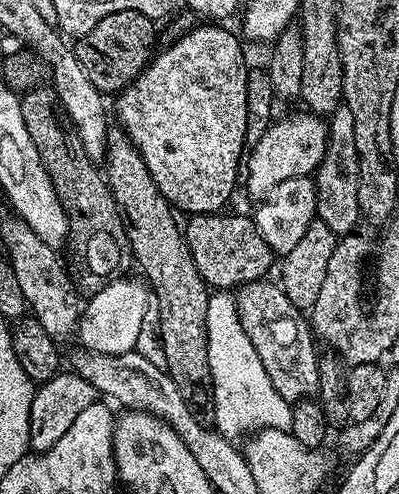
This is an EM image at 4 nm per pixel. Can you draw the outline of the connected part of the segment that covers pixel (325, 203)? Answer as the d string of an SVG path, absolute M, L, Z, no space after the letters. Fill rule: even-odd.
M339 106L329 113L329 144L316 175L313 177L316 186L317 219L328 226L335 236L341 238L353 233L359 226L362 216L360 210L360 162L356 150L356 126L352 122L352 110Z

